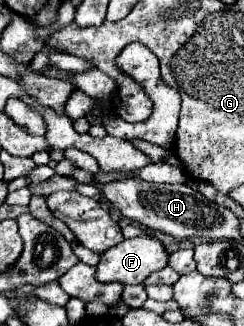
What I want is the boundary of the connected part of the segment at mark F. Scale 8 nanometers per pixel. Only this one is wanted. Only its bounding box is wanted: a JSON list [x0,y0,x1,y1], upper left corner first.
[96,236,168,284]

